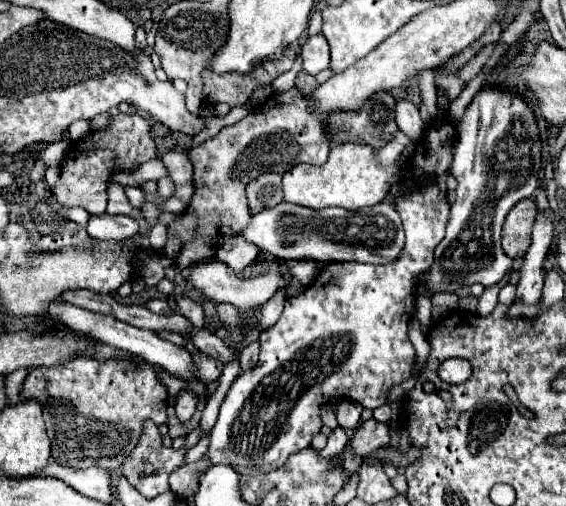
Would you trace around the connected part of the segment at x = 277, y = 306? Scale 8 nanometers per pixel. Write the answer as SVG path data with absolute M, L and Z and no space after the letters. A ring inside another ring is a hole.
M285 290L279 292L277 296L273 296L273 298L259 310L259 316L257 316L257 326L259 326L259 330L265 330L265 328L273 326L273 324L279 320L279 316L281 316L281 312L283 312L285 296L287 296Z

